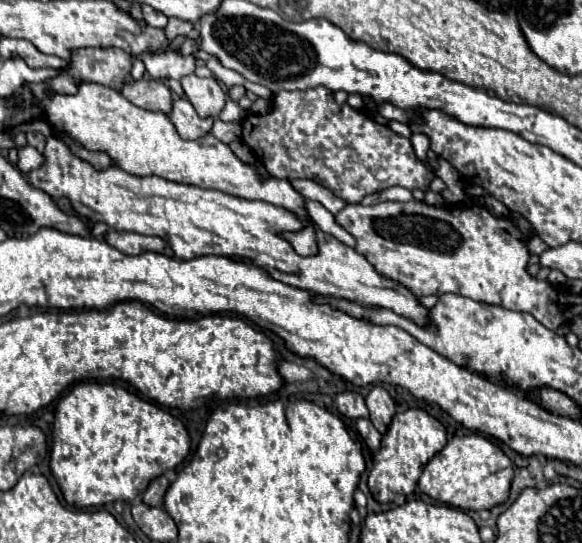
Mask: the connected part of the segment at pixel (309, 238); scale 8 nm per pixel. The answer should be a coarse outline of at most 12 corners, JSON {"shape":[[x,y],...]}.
{"shape":[[313,227],[299,233],[283,233],[299,255],[315,255]]}

